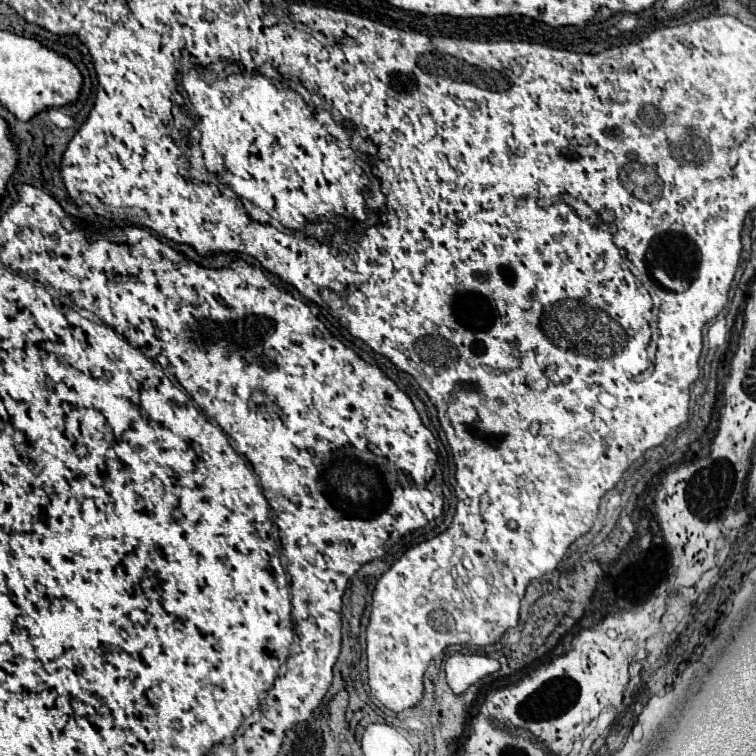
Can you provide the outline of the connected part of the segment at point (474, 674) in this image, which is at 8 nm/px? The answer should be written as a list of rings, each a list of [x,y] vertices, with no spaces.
[[[455,654],[445,664],[447,682],[455,694],[463,694],[471,684],[499,670],[499,662],[479,654]]]

